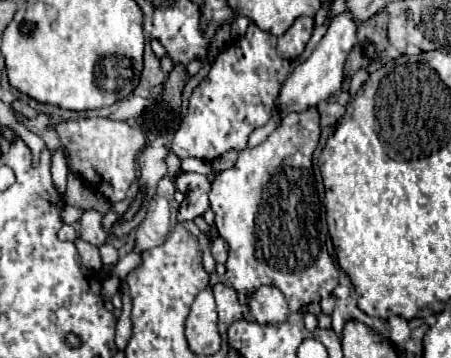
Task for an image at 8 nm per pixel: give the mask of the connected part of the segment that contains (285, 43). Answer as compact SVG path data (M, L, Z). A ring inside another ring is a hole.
M309 16L297 18L293 22L293 26L283 36L279 36L279 44L277 44L279 54L283 58L287 58L287 60L297 58L305 50L307 42L309 42L309 38L313 34L313 28L315 28L313 18L309 18Z

